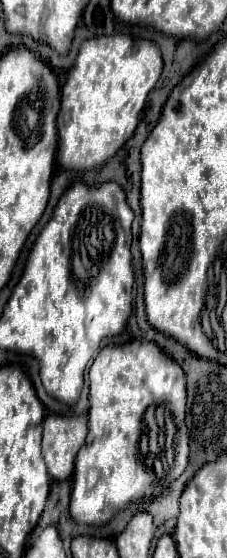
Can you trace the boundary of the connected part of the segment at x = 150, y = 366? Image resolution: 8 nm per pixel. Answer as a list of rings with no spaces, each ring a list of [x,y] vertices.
[[[130,341],[124,345],[106,345],[96,355],[90,367],[88,437],[76,457],[74,485],[70,499],[70,513],[78,523],[88,525],[106,523],[130,501],[160,495],[170,481],[178,479],[184,473],[188,465],[188,435],[184,423],[184,407],[186,407],[184,371],[154,343]]]

